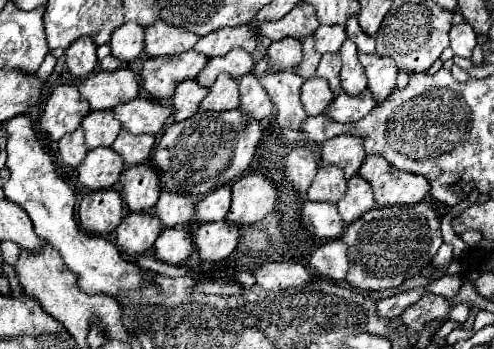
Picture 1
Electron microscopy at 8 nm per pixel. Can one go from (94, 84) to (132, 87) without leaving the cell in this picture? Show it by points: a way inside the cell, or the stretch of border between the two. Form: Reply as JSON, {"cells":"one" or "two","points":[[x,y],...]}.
{"cells":"one","points":[[115,76]]}

